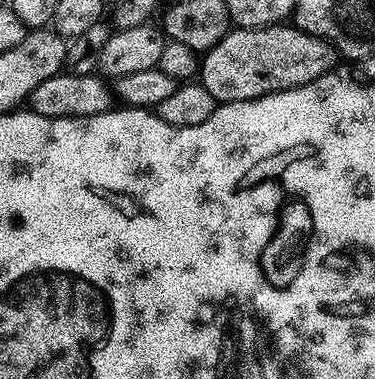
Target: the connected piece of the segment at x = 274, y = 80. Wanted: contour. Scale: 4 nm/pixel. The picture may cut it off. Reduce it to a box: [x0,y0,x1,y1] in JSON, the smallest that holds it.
[200,26,336,104]

